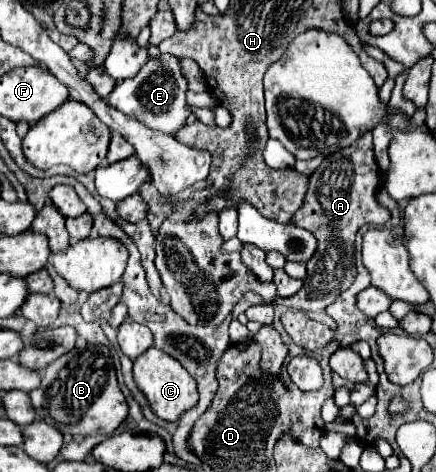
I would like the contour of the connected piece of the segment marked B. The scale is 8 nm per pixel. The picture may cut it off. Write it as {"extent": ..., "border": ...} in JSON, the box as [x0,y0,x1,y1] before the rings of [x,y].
{"extent":[29,345,129,435],"border":[[[87,345],[87,349],[73,349],[61,359],[45,367],[41,385],[29,393],[41,421],[57,427],[63,435],[111,435],[129,413],[125,395],[119,389],[115,365],[109,347]]]}

